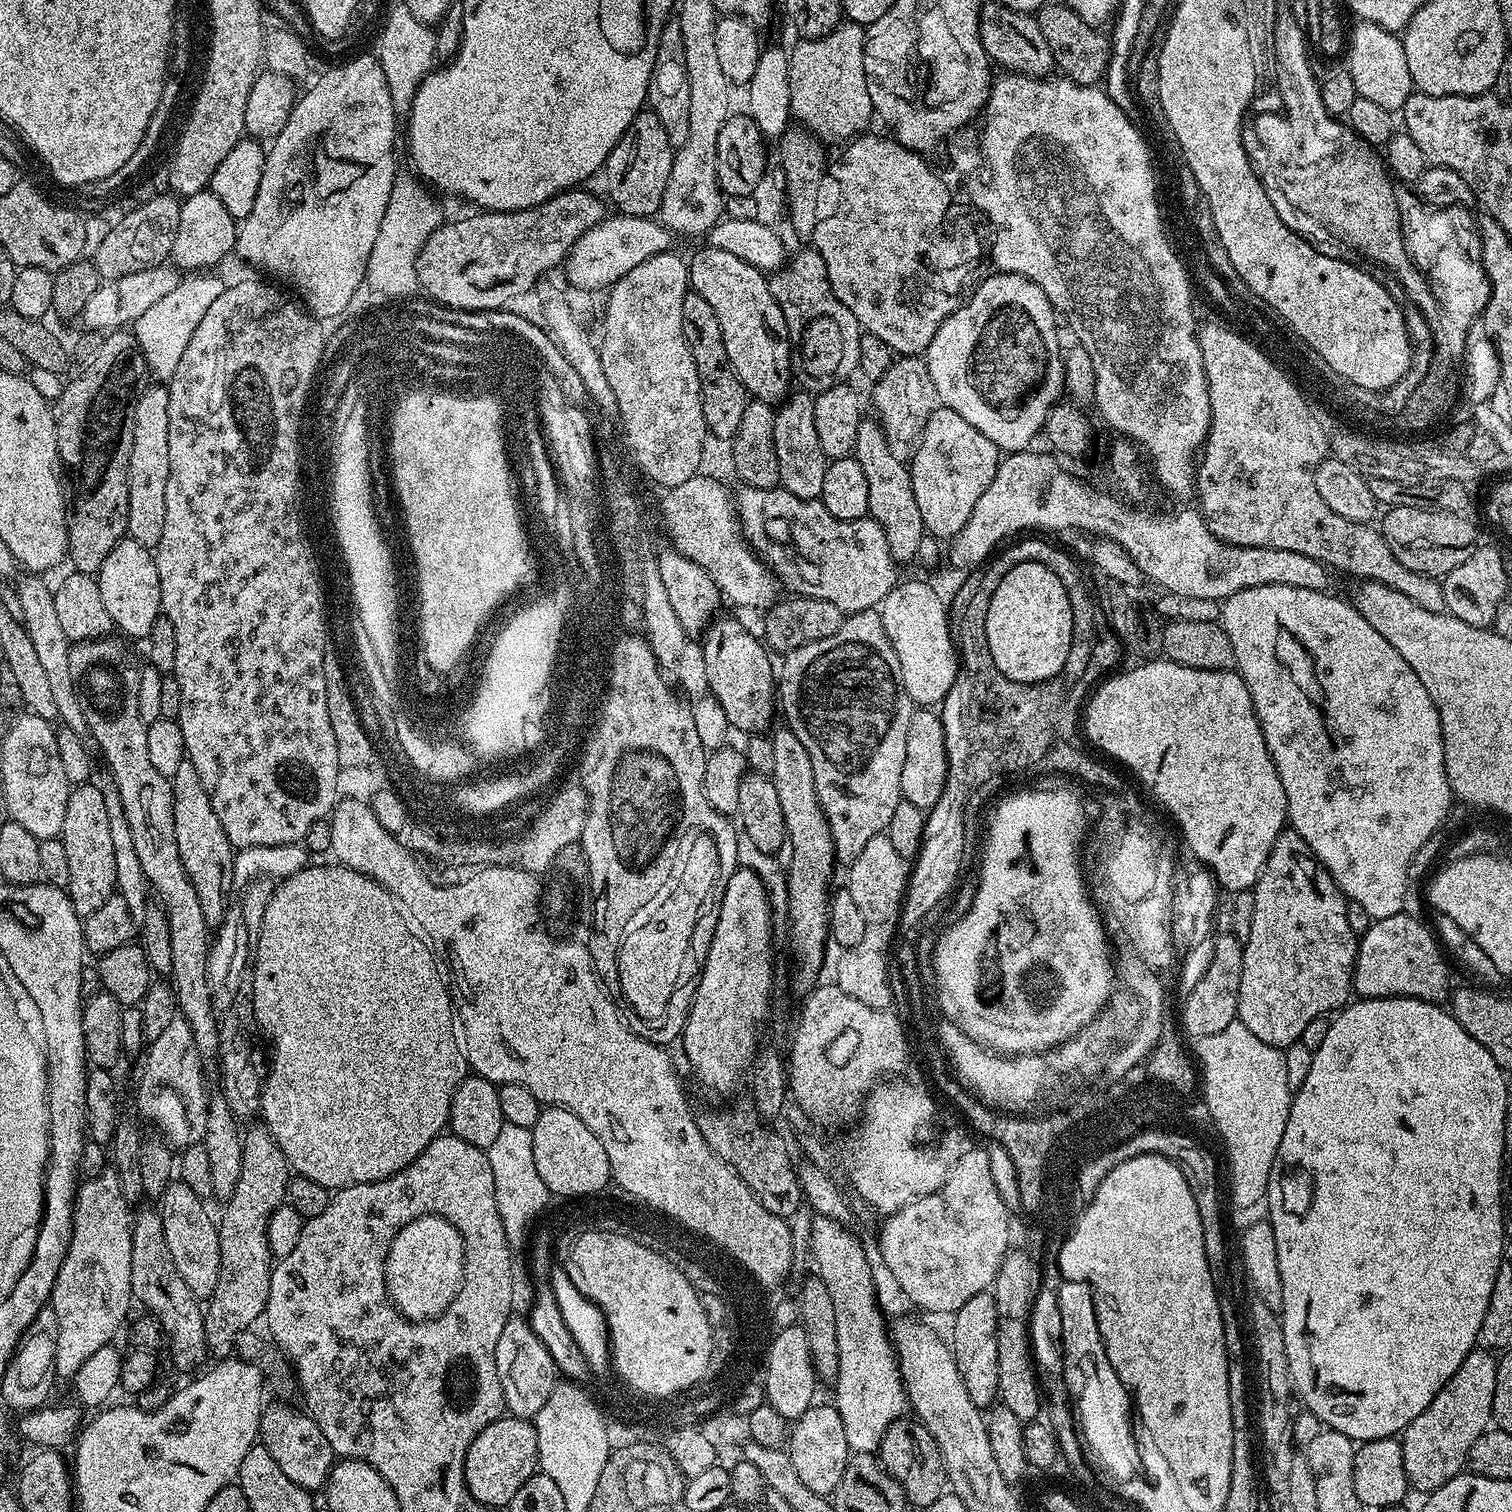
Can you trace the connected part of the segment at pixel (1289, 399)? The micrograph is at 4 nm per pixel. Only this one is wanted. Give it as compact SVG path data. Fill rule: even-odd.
M1207 322L1207 324L1201 323L1199 325L1198 339L1200 349L1202 350L1202 358L1204 359L1206 378L1208 379L1212 421L1210 422L1208 439L1205 440L1204 447L1198 457L1194 496L1195 499L1200 499L1198 511L1208 524L1208 529L1219 540L1224 540L1234 546L1242 546L1243 548L1246 546L1262 546L1263 548L1294 550L1298 554L1306 554L1310 558L1319 560L1321 564L1329 569L1335 570L1335 568L1338 568L1342 572L1353 572L1354 575L1360 576L1356 578L1359 578L1361 581L1373 580L1374 582L1382 582L1386 586L1398 590L1398 594L1406 594L1406 598L1418 602L1418 606L1423 606L1425 610L1445 611L1446 599L1443 598L1443 586L1437 577L1427 576L1414 570L1406 570L1406 566L1402 566L1402 562L1398 562L1398 558L1394 558L1394 550L1390 550L1390 546L1384 540L1384 533L1379 527L1373 526L1371 523L1359 524L1358 522L1350 522L1350 518L1342 518L1342 514L1334 514L1334 510L1330 510L1330 506L1326 506L1326 502L1322 502L1322 494L1318 494L1318 486L1314 486L1314 472L1317 464L1325 459L1329 453L1326 450L1320 428L1317 427L1317 419L1313 419L1309 415L1308 408L1304 407L1304 403L1301 403L1300 396L1297 395L1296 389L1292 388L1288 380L1284 380L1284 376L1280 376L1280 372L1276 372L1276 368L1272 368L1272 364L1268 364L1268 360L1264 360L1264 356L1260 356L1260 352L1252 352L1252 348L1248 348L1248 344L1244 344L1244 341L1247 339L1245 335L1236 340L1236 336L1229 335L1229 332L1223 331L1213 322Z

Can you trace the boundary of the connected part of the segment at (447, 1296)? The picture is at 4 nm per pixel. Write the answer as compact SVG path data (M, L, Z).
M436 1208L424 1210L420 1222L414 1216L412 1226L408 1220L396 1226L388 1238L388 1246L384 1252L384 1270L388 1270L390 1290L396 1302L412 1316L424 1316L424 1314L434 1314L440 1308L452 1308L454 1302L460 1298L462 1290L466 1288L468 1266L470 1266L470 1246L466 1242L466 1230Z

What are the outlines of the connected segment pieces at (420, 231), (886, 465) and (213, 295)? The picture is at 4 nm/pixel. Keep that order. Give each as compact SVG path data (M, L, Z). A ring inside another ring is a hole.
M401 175L397 179L392 187L390 202L386 206L386 214L382 218L382 226L378 230L378 238L374 241L374 250L370 250L366 279L371 284L376 284L377 288L382 288L386 292L415 293L417 291L418 254L422 246L426 246L430 234L434 234L434 230L438 230L446 220L435 198L437 199L415 175Z
M861 419L854 449L854 458L858 466L862 466L862 474L866 474L866 491L870 493L868 516L882 526L886 542L890 542L890 554L897 562L915 561L926 529L918 510L918 501L914 499L912 473L909 465L900 460L894 450L890 450L890 442L886 442L884 427L879 419L871 419Z
M212 274L185 275L180 284L174 286L174 290L166 294L166 298L162 298L162 302L150 306L150 310L146 310L146 314L142 314L142 318L136 320L134 335L148 363L149 373L153 377L171 378L174 370L178 370L178 362L182 362L182 353L186 350L186 346L190 346L190 338L194 338L194 330L198 330L198 322L202 322L202 317L205 316L206 310L210 310L210 305L218 299L218 294L224 292L225 281L222 282L218 277L208 275Z

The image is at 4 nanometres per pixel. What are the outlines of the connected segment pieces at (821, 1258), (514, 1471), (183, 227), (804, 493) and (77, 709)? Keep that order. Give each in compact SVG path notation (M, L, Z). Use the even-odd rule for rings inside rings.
M817 1215L814 1220L808 1240L812 1243L812 1256L820 1267L818 1275L830 1290L837 1326L838 1370L834 1381L834 1406L838 1414L842 1414L849 1449L853 1453L875 1453L889 1428L909 1411L908 1391L900 1376L900 1361L889 1325L884 1325L884 1316L876 1301L876 1280L872 1277L867 1250L860 1245L851 1227L826 1216Z
M505 1414L490 1422L466 1450L464 1477L470 1494L494 1510L504 1510L522 1484L538 1472L538 1434L532 1420Z
M210 190L183 197L178 214L178 231L174 233L171 263L181 270L208 270L211 264L233 255L238 222Z
M806 392L789 395L778 407L774 422L774 446L778 454L779 485L803 500L817 500L821 494L828 457L821 448L814 425L814 398Z
M35 573L24 574L20 582L16 584L16 593L22 605L23 618L21 623L30 634L30 640L37 651L38 659L45 668L45 675L49 678L49 685L53 693L54 702L58 707L59 721L67 728L74 730L82 737L88 736L85 712L83 704L73 686L70 673L69 650L71 648L66 634L63 633L62 625L59 624L58 614L55 613L53 589L43 581L41 575Z

